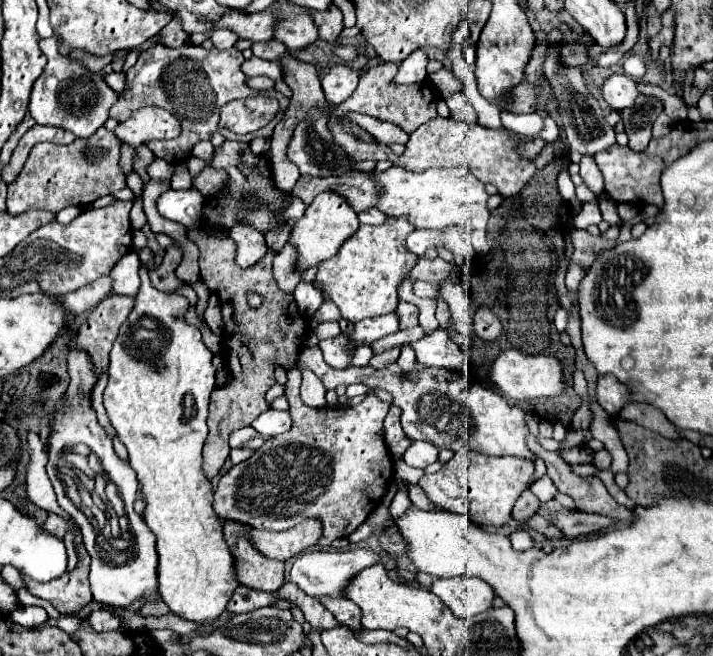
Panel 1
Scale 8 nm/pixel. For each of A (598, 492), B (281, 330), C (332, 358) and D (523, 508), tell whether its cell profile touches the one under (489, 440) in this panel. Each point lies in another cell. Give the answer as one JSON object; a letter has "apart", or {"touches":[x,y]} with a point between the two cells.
{"A":{"touches":[528,446]},"B":{"touches":[299,354]},"C":{"touches":[329,364]},"D":"apart"}

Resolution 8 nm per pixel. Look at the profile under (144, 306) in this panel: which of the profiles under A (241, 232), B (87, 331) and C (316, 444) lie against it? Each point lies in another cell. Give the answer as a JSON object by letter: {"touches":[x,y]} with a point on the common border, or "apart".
{"A":"apart","B":{"touches":[117,334]},"C":{"touches":[213,506]}}

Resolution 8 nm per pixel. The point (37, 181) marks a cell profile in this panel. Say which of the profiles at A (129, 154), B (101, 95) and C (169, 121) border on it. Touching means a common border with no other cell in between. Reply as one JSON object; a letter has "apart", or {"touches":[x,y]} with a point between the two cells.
{"A":{"touches":[119,160]},"B":{"touches":[91,134]},"C":{"touches":[117,137]}}

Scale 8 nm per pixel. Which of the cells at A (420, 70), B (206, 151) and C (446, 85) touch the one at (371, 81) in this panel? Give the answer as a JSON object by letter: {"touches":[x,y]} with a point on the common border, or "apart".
{"A":{"touches":[405,83]},"B":"apart","C":{"touches":[436,87]}}

